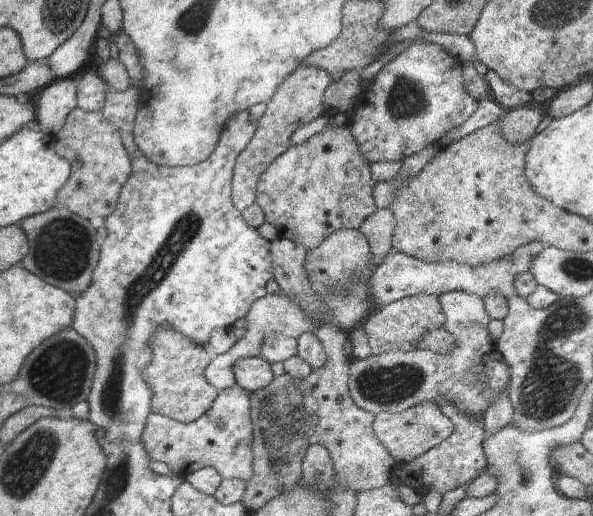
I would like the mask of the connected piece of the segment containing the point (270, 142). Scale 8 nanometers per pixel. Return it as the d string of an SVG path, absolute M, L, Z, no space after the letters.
M300 64L281 84L276 90L276 93L267 102L267 109L265 113L256 123L256 129L253 133L250 143L240 152L237 157L235 168L233 171L231 198L234 207L242 212L246 207L250 207L255 202L255 195L257 190L257 183L259 177L268 169L268 166L276 157L284 153L290 147L289 139L294 133L294 130L300 126L315 120L322 115L322 96L326 88L332 83L330 74L322 68L316 66L307 66Z

